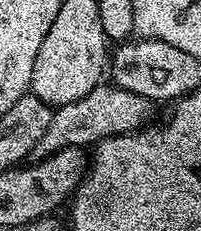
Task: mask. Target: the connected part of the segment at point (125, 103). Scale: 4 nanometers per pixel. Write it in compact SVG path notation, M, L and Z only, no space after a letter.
M115 85L90 89L86 97L78 97L78 101L70 101L70 105L62 105L53 110L50 125L46 133L42 133L42 141L38 141L36 146L35 158L46 159L63 147L88 149L101 143L103 139L138 131L153 118L152 107L153 100Z

